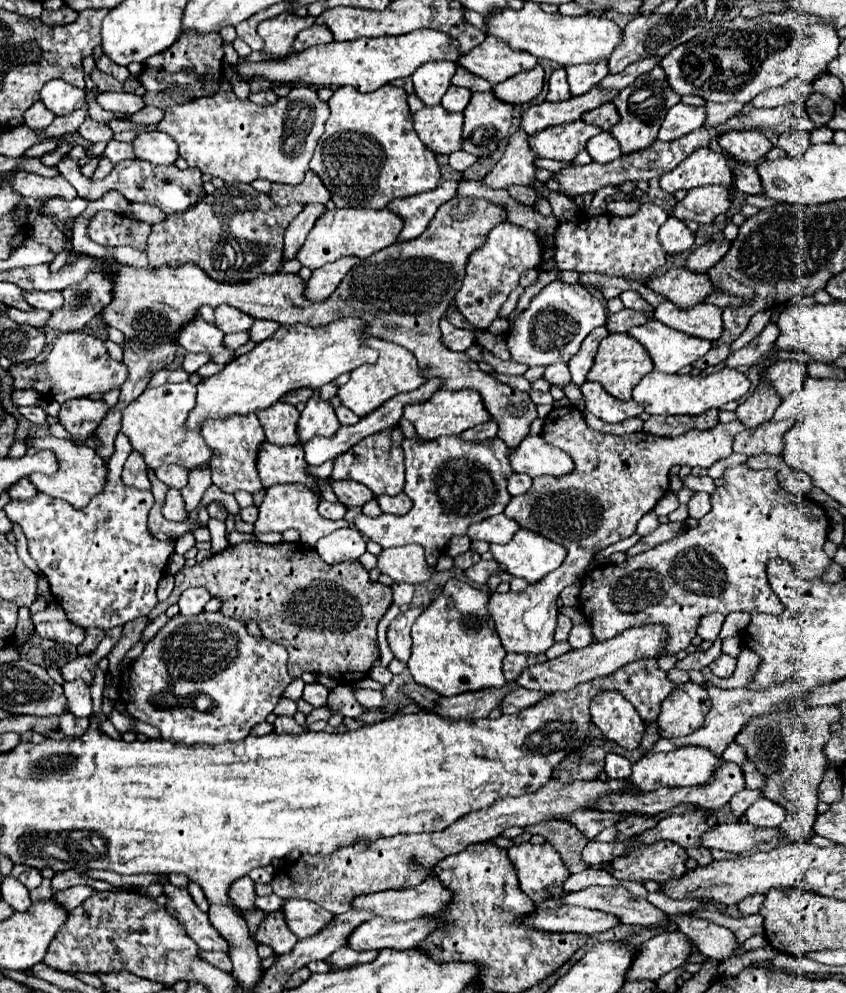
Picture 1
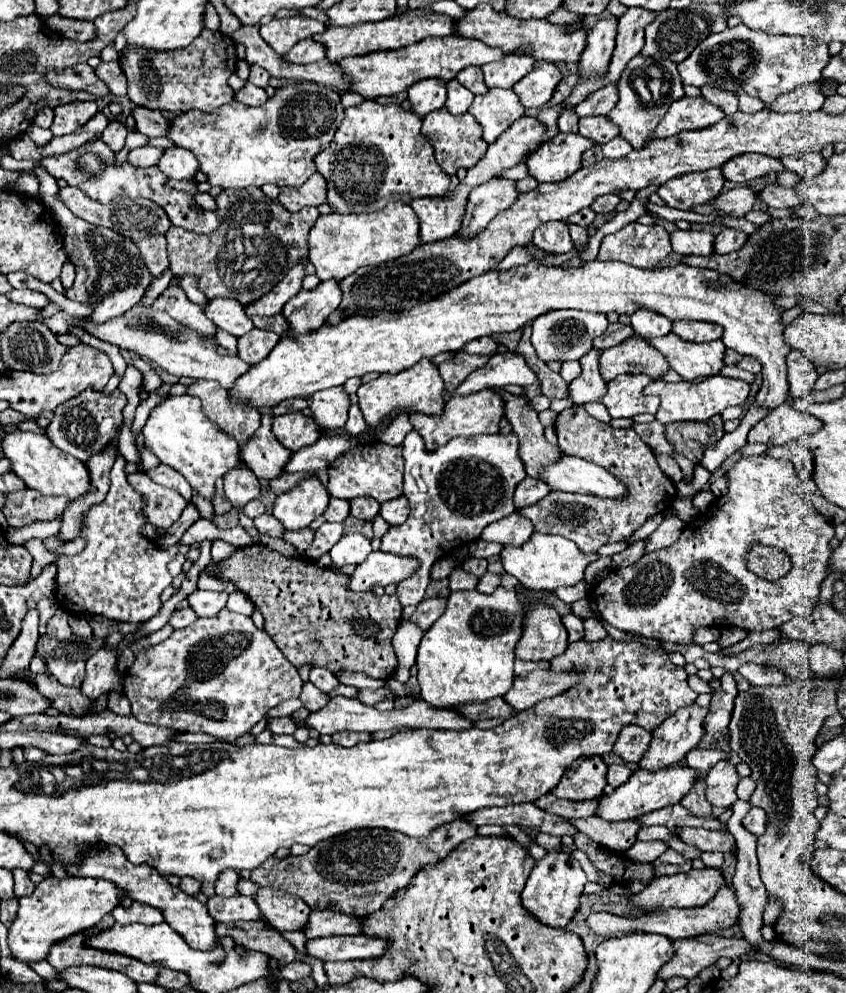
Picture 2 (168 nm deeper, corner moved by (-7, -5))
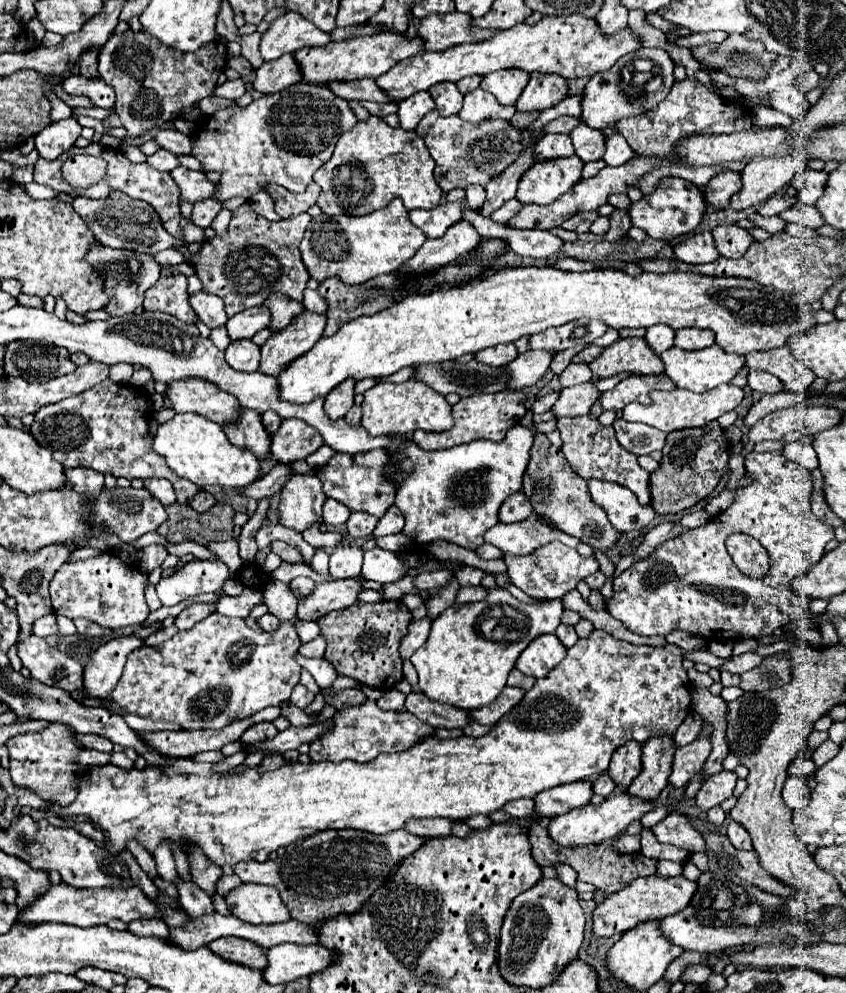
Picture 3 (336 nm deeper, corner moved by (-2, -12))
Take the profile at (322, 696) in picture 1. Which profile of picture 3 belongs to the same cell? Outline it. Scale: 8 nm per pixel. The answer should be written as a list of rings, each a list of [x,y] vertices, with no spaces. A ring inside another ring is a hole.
[[[298,684],[294,690],[292,690],[292,696],[290,696],[290,702],[302,710],[306,710],[310,706],[310,702],[314,700],[314,694],[308,692],[302,684]]]

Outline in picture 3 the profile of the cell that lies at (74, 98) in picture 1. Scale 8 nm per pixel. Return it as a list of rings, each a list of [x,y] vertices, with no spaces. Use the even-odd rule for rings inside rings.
[[[74,116],[60,120],[60,122],[52,122],[42,132],[36,134],[36,138],[34,138],[36,150],[42,158],[54,160],[62,152],[66,152],[70,146],[74,146],[80,132],[82,132],[82,126],[78,124],[78,120]]]

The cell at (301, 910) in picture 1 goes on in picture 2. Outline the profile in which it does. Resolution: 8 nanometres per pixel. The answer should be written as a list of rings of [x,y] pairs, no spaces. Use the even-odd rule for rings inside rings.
[[[261,887],[253,899],[263,919],[277,931],[301,931],[307,925],[311,909],[297,895]]]

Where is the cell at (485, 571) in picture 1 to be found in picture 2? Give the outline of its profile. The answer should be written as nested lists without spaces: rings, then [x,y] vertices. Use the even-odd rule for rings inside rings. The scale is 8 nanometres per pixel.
[[[453,569],[449,575],[449,587],[451,591],[459,589],[475,589],[477,587],[477,577],[471,577],[471,573],[465,573],[463,569]]]

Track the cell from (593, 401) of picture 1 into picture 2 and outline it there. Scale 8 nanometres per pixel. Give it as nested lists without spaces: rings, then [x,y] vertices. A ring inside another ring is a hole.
[[[619,375],[607,383],[607,395],[601,403],[611,417],[633,417],[639,413],[655,413],[659,407],[657,397],[643,395],[643,389],[651,383],[647,375]]]

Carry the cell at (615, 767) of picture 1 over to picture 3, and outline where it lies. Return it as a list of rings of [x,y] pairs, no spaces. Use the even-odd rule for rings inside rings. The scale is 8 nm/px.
[[[604,772],[604,774],[598,776],[598,780],[592,784],[592,788],[594,788],[596,794],[602,794],[604,798],[608,798],[608,796],[614,792],[616,784],[614,784],[614,780],[610,780],[610,776]]]

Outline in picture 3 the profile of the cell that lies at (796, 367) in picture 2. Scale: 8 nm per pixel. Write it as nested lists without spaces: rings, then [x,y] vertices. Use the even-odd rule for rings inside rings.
[[[788,346],[766,352],[752,352],[746,356],[746,366],[774,374],[776,378],[780,378],[786,392],[804,392],[816,378],[810,368],[806,368],[792,356]]]

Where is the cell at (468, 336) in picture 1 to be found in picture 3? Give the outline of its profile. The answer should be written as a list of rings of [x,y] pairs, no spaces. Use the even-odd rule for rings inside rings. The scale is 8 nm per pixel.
[[[500,344],[498,348],[484,348],[482,352],[474,354],[474,358],[482,364],[490,364],[490,366],[502,366],[508,364],[510,360],[514,360],[518,356],[516,346],[514,344]]]

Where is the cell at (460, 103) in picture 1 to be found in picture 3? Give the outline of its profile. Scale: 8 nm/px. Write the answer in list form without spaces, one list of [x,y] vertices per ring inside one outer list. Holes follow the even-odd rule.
[[[442,82],[442,84],[432,86],[428,92],[434,98],[436,110],[442,116],[452,116],[452,114],[458,114],[460,112],[460,108],[462,108],[462,94],[458,92],[456,84]]]

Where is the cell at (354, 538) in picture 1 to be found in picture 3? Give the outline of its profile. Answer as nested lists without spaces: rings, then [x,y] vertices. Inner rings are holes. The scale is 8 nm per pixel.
[[[336,546],[330,554],[332,578],[352,578],[362,570],[362,548],[358,546]]]

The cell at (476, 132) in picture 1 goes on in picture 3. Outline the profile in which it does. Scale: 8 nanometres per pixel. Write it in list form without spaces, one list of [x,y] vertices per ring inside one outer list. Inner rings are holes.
[[[476,88],[474,92],[464,96],[464,106],[460,110],[460,118],[472,124],[484,122],[484,120],[506,120],[510,122],[514,116],[514,106],[502,106],[490,92],[484,92],[482,88]]]

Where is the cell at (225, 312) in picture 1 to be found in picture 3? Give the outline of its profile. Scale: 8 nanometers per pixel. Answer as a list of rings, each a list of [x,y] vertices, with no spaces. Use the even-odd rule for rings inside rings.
[[[198,292],[198,294],[190,296],[190,306],[194,308],[198,318],[208,328],[222,328],[226,324],[226,320],[228,320],[228,316],[224,312],[224,302],[220,300],[220,296]]]

